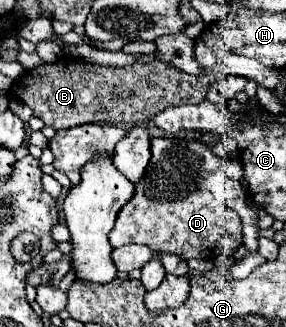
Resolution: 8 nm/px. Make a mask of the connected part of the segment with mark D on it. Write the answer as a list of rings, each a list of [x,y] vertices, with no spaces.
[[[153,138],[149,166],[145,168],[143,178],[135,184],[133,198],[117,214],[109,234],[111,246],[145,244],[159,252],[181,254],[185,260],[211,260],[223,254],[233,254],[243,243],[249,251],[257,252],[259,235],[255,226],[258,216],[247,207],[248,194],[239,180],[220,175],[220,182],[215,182],[215,174],[211,173],[221,166],[223,160],[217,158],[207,144],[195,140]]]

